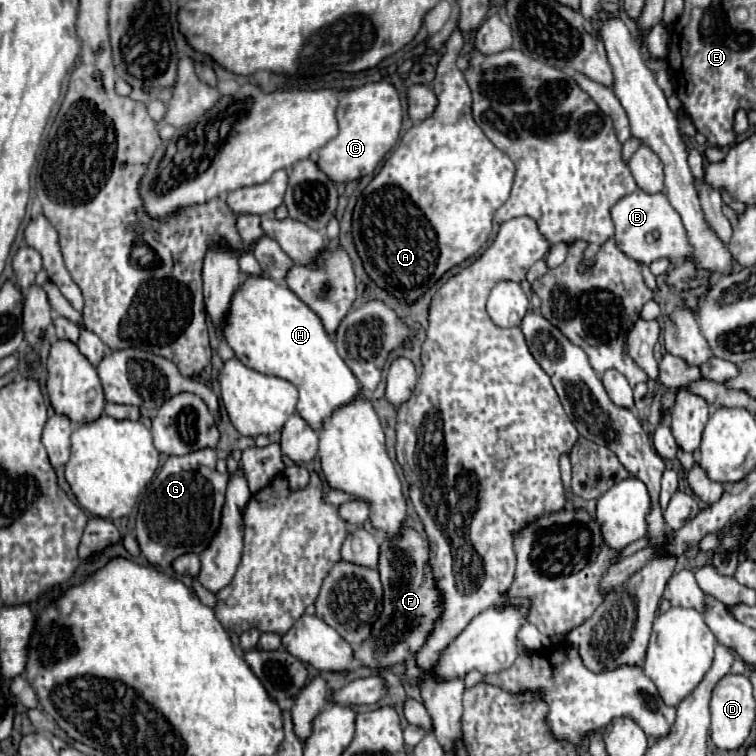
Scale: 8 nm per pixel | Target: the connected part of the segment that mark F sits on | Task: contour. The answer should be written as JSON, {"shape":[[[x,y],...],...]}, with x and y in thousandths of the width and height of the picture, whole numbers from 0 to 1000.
{"shape":[[[538,696],[528,712],[509,712],[504,717],[499,754],[507,770],[507,812],[493,825],[491,841],[470,860],[470,870],[488,884],[504,886],[530,878],[538,868],[554,860],[554,852],[560,852],[565,841],[565,831],[570,831],[570,825],[575,825],[575,815],[581,815],[581,804],[575,804],[581,783],[575,783],[575,770],[570,762],[565,714]]]}

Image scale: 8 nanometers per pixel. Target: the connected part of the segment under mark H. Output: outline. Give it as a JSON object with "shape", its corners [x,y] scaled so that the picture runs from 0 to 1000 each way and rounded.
{"shape":[[[327,365],[316,386],[308,392],[295,447],[308,460],[311,471],[353,497],[374,500],[393,511],[396,532],[393,548],[422,571],[438,548],[464,534],[478,511],[459,481],[443,463],[425,421],[406,407],[374,373],[361,373],[353,365]]]}

